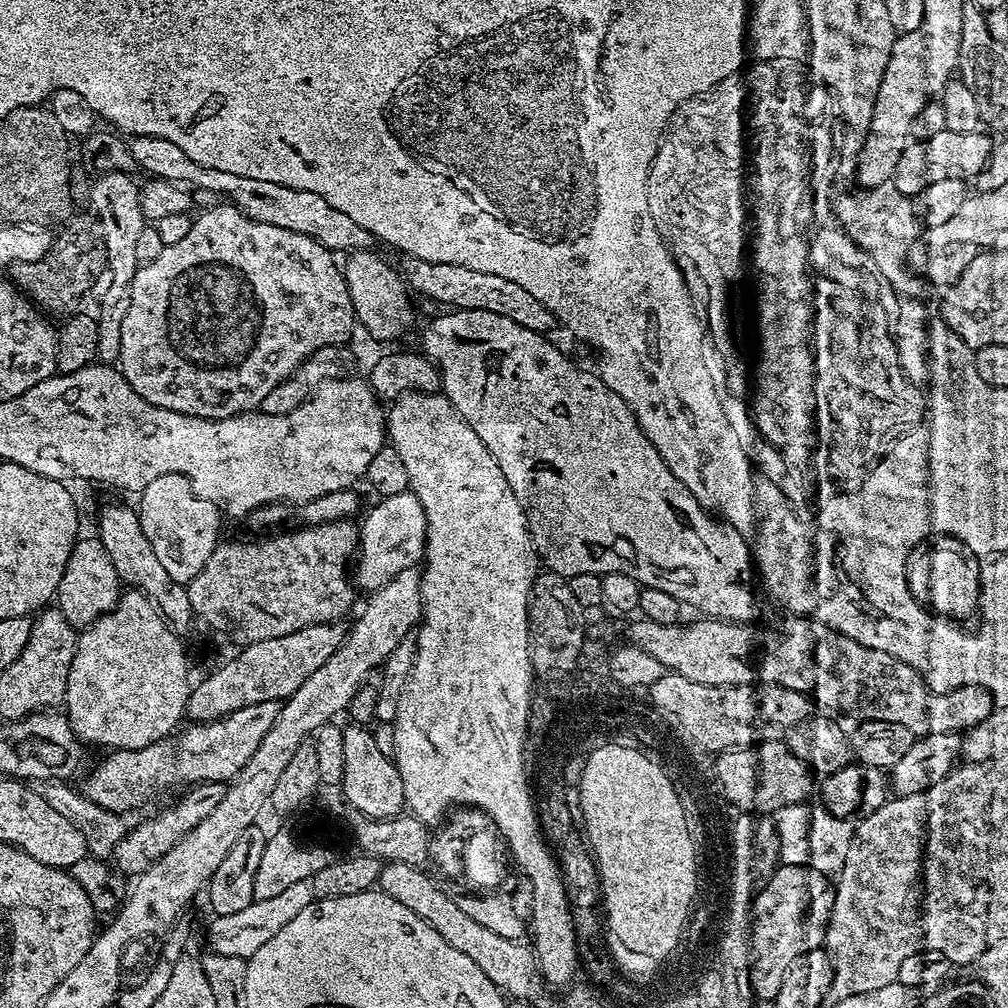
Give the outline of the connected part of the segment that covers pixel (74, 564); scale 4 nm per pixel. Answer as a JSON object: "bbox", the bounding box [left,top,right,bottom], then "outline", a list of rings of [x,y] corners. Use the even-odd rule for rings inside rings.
{"bbox":[54,539,121,630],"outline":[[[77,539],[70,550],[70,558],[66,558],[66,570],[62,574],[62,582],[58,582],[58,590],[54,597],[55,607],[65,616],[69,626],[75,630],[87,628],[102,614],[112,611],[113,606],[120,601],[121,595],[120,579],[100,539]]]}

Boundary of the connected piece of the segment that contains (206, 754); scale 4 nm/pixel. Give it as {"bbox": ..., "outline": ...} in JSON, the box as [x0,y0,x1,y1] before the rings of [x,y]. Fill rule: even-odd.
{"bbox":[82,700,279,814],"outline":[[[274,700],[254,702],[226,714],[221,720],[189,723],[189,728],[181,727],[174,739],[165,738],[138,750],[109,751],[101,764],[89,770],[82,795],[106,810],[129,814],[142,807],[144,800],[150,799],[155,792],[170,787],[175,780],[184,784],[180,786],[231,781],[242,766],[246,766],[250,754],[258,750],[262,738],[277,718],[279,707]]]}

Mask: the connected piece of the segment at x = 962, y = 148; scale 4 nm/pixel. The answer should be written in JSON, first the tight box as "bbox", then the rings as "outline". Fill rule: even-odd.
{"bbox":[890,128,993,198],"outline":[[[945,128],[942,134],[934,134],[934,138],[912,140],[902,150],[902,158],[898,158],[898,166],[894,166],[890,183],[902,195],[914,198],[922,190],[926,190],[926,186],[943,182],[945,178],[967,181],[985,166],[993,143],[993,137],[987,131],[955,132],[949,128]]]}

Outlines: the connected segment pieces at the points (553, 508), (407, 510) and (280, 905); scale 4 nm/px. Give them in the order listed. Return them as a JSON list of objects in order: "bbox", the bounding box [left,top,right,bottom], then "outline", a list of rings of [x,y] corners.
[{"bbox":[422,310,756,624],"outline":[[[448,310],[445,311],[445,316],[440,316],[432,324],[432,329],[424,336],[424,345],[422,351],[437,368],[440,369],[440,382],[442,385],[442,394],[453,406],[458,410],[458,414],[470,426],[470,430],[474,434],[478,434],[478,438],[482,440],[482,446],[486,450],[492,452],[494,462],[498,462],[498,466],[502,470],[502,474],[506,478],[506,482],[514,498],[518,498],[518,502],[524,511],[524,518],[528,523],[528,532],[532,536],[532,546],[536,549],[536,555],[542,561],[543,567],[549,572],[556,572],[565,578],[574,574],[586,574],[587,572],[595,572],[603,574],[606,572],[617,572],[618,574],[626,574],[630,578],[634,578],[639,584],[645,588],[653,588],[654,590],[662,590],[666,594],[670,594],[674,598],[680,600],[681,605],[692,608],[697,608],[697,613],[703,614],[705,617],[714,620],[731,620],[734,624],[747,624],[755,621],[756,616],[756,592],[752,589],[752,580],[754,584],[754,561],[749,553],[748,544],[742,538],[742,534],[738,534],[738,530],[734,530],[729,524],[717,518],[711,511],[704,509],[700,505],[700,501],[696,500],[690,490],[686,490],[686,486],[682,486],[682,482],[678,482],[678,478],[674,478],[672,471],[664,464],[664,459],[658,454],[658,450],[654,450],[654,446],[646,439],[644,433],[640,431],[638,422],[634,418],[634,414],[624,405],[622,400],[616,394],[609,390],[607,386],[600,380],[599,375],[595,371],[583,372],[582,369],[576,368],[576,364],[568,356],[563,356],[554,345],[548,341],[549,337],[542,332],[534,330],[526,330],[522,326],[518,326],[518,322],[510,322],[510,318],[502,318],[502,314],[490,314],[490,310]]]},{"bbox":[354,491,424,594],"outline":[[[412,491],[399,492],[375,502],[377,504],[365,514],[364,524],[359,525],[360,542],[354,557],[355,587],[365,588],[368,594],[402,574],[402,570],[413,567],[424,550],[424,511]]]},{"bbox":[207,880,313,957],"outline":[[[303,880],[294,882],[294,886],[282,890],[282,894],[277,894],[274,898],[253,900],[250,906],[246,906],[246,910],[238,910],[238,914],[209,919],[207,947],[218,954],[250,957],[262,946],[266,946],[266,942],[270,942],[270,938],[274,938],[274,934],[278,934],[278,930],[282,930],[286,922],[290,922],[297,914],[302,914],[302,910],[306,910],[306,906],[310,906],[313,899],[311,883]]]}]

